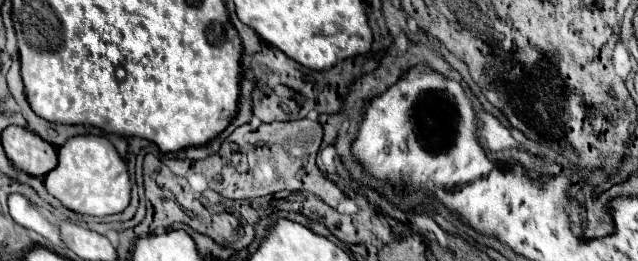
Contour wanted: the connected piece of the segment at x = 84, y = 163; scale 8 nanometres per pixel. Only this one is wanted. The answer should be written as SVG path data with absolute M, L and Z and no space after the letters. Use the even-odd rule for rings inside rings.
M72 136L58 148L58 164L44 176L46 190L68 210L86 216L122 212L130 202L130 178L126 164L104 136Z

